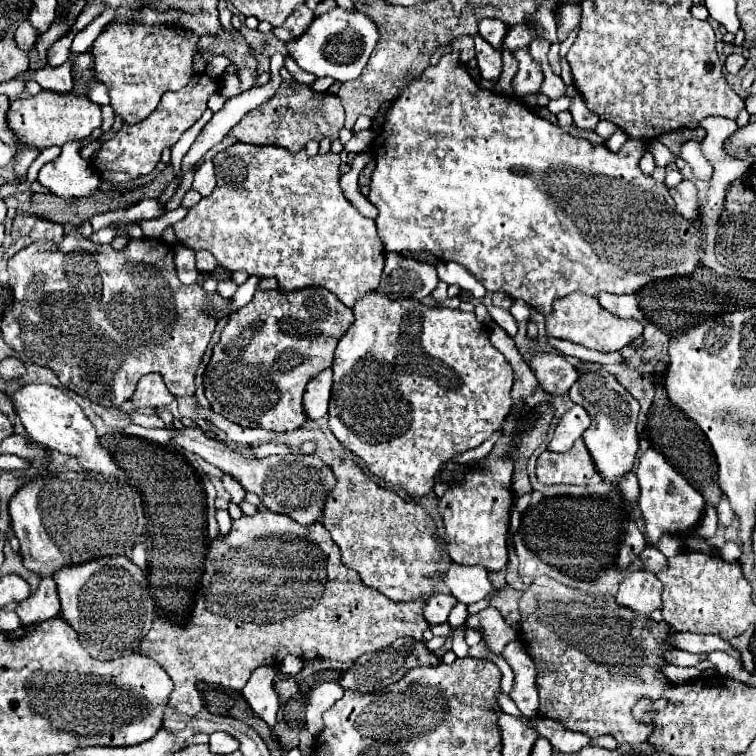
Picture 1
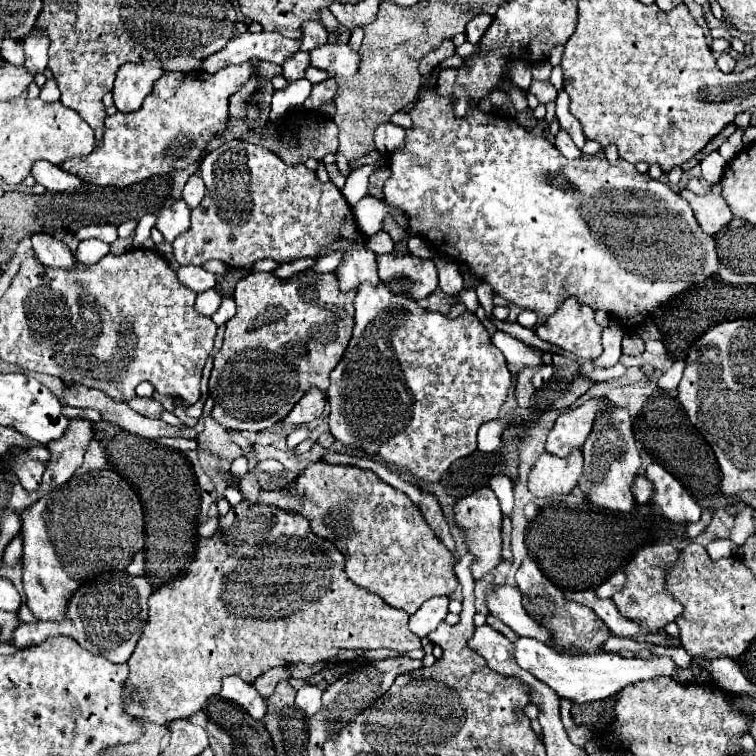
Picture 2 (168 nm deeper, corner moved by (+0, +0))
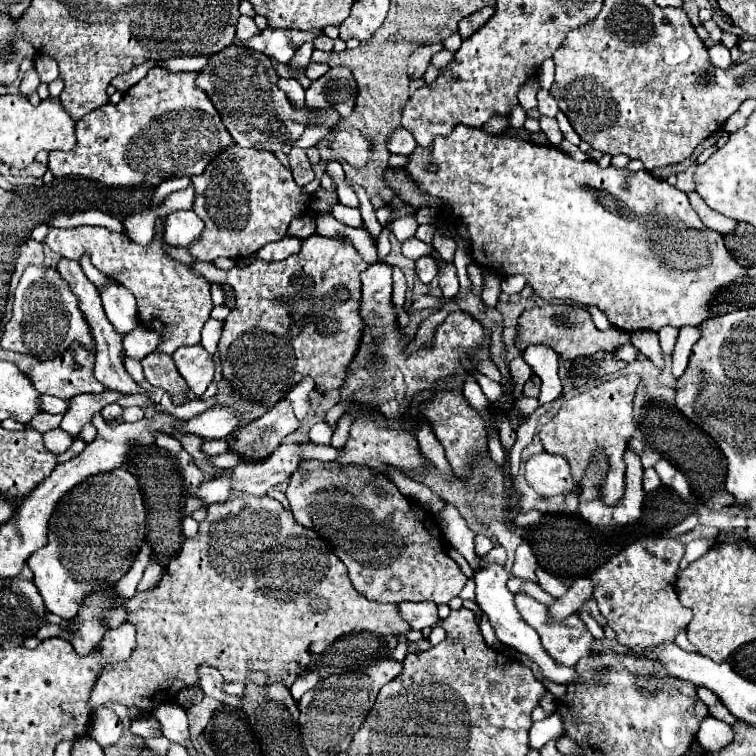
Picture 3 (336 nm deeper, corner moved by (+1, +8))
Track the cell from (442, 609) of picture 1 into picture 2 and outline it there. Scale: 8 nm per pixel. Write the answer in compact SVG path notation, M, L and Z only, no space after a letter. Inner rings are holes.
M437 596L437 598L431 598L427 600L409 620L409 630L415 632L417 636L427 636L429 632L433 632L441 620L445 620L447 616L447 604L449 604L449 598L447 596Z

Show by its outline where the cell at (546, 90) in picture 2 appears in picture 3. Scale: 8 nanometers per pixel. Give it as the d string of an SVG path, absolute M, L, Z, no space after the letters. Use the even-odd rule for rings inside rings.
M540 90L538 92L538 112L544 114L544 116L556 116L558 114L556 100L550 96L548 90Z

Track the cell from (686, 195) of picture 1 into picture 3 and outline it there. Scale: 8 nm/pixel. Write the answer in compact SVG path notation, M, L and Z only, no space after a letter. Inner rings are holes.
M690 192L688 198L690 198L692 208L694 208L696 214L700 216L700 220L704 222L704 226L708 226L708 228L712 228L712 230L716 230L716 232L720 232L720 234L730 234L730 232L734 232L734 228L736 228L736 224L738 224L736 220L714 212L714 210L700 198L700 194L696 194L696 192Z

